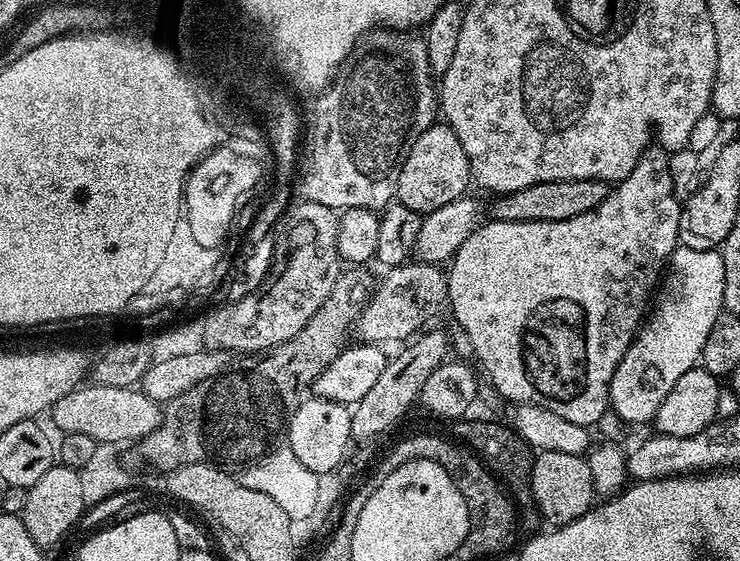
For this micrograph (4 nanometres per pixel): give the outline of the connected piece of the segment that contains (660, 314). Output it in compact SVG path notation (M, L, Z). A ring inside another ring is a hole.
M677 246L673 250L667 275L662 280L665 288L659 289L656 313L643 321L622 362L618 362L614 370L614 378L608 387L610 408L629 425L655 421L658 406L666 394L674 390L678 378L700 364L710 326L714 326L724 308L723 255L708 246L696 247L700 248Z

